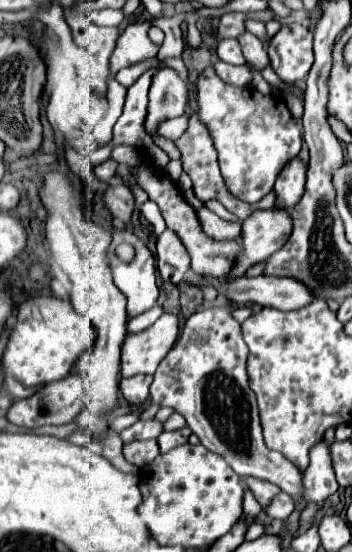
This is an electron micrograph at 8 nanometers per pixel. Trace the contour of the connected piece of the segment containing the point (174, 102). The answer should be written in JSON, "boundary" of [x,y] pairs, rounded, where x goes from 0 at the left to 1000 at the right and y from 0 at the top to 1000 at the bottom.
{"boundary":[[[452,121],[435,136],[423,161],[423,201],[412,216],[412,237],[446,245],[446,223],[457,216],[514,212],[531,187],[531,154],[509,132],[486,121]]]}

